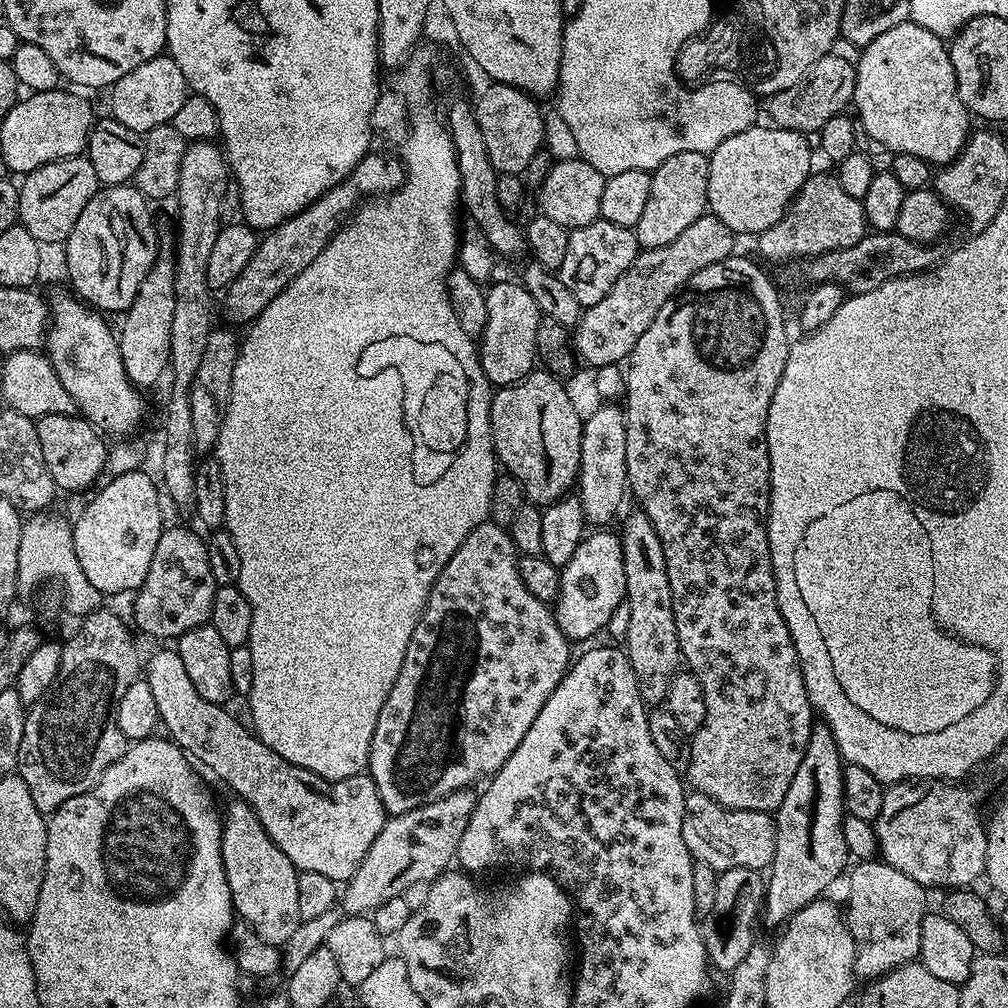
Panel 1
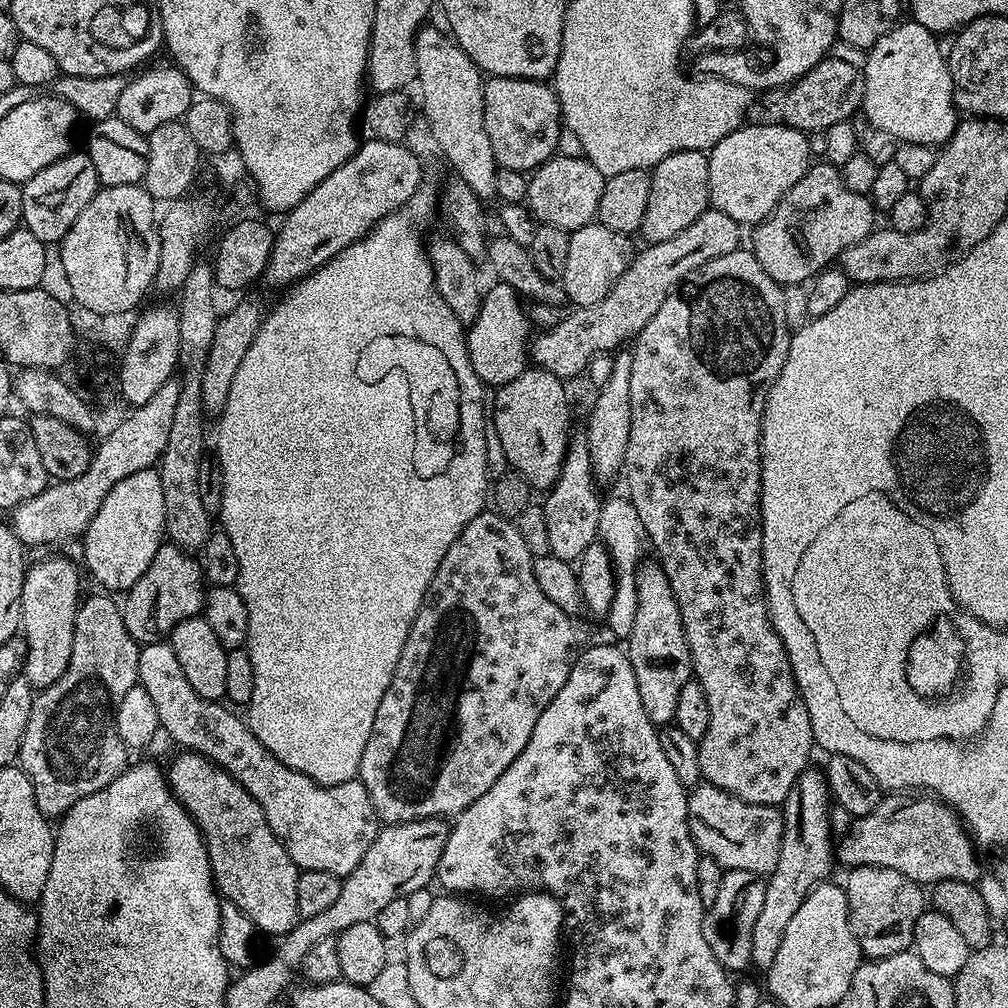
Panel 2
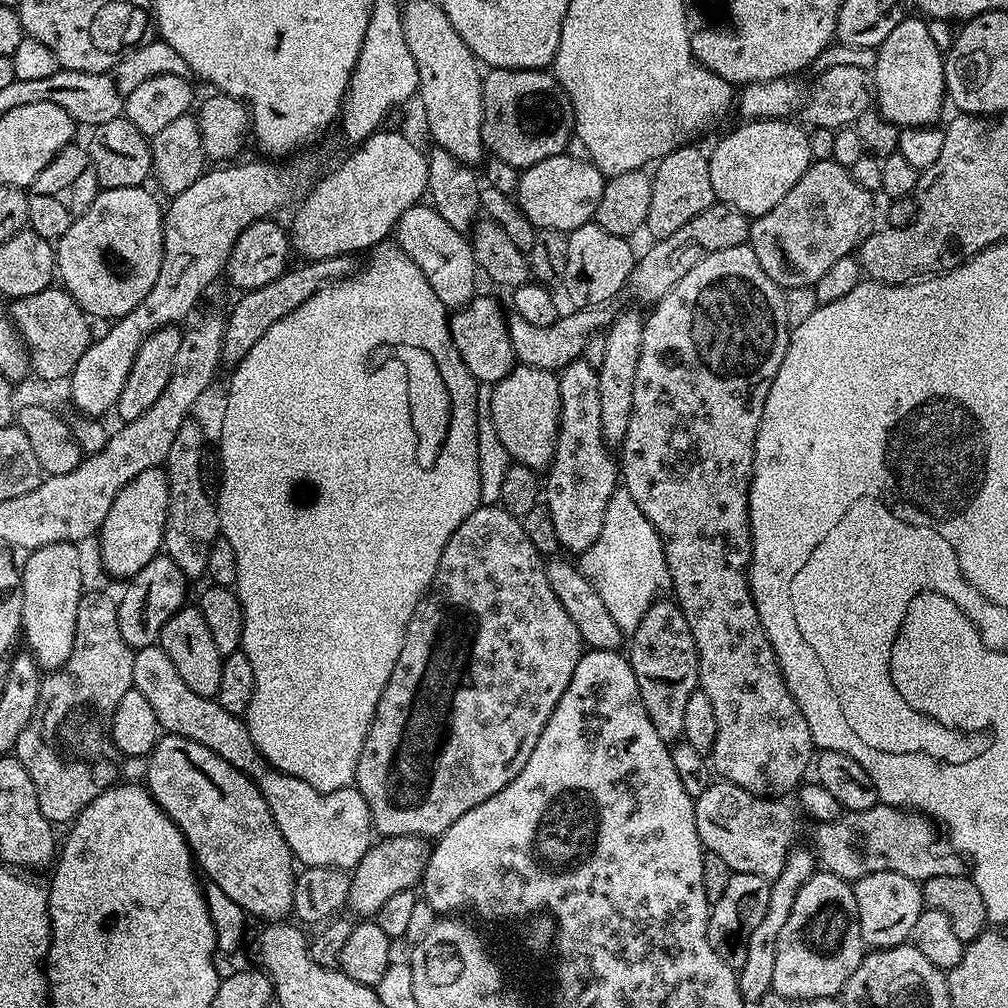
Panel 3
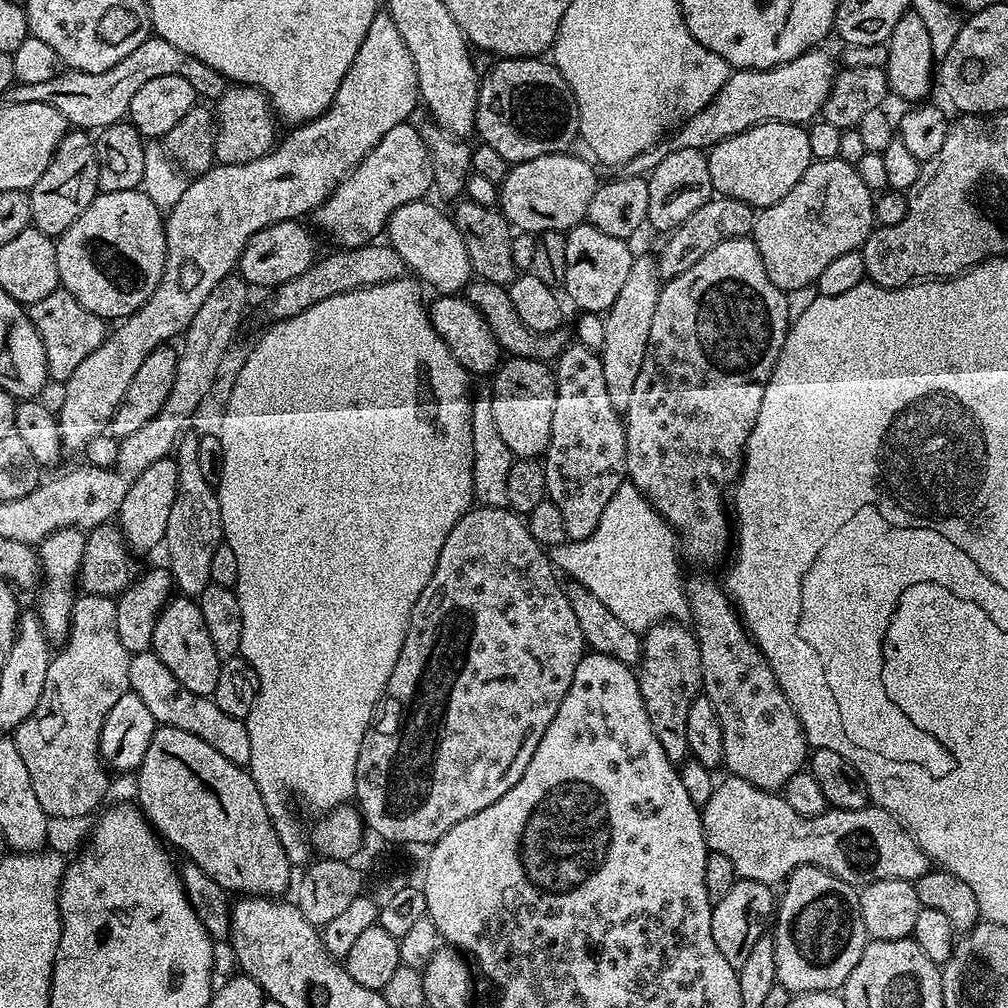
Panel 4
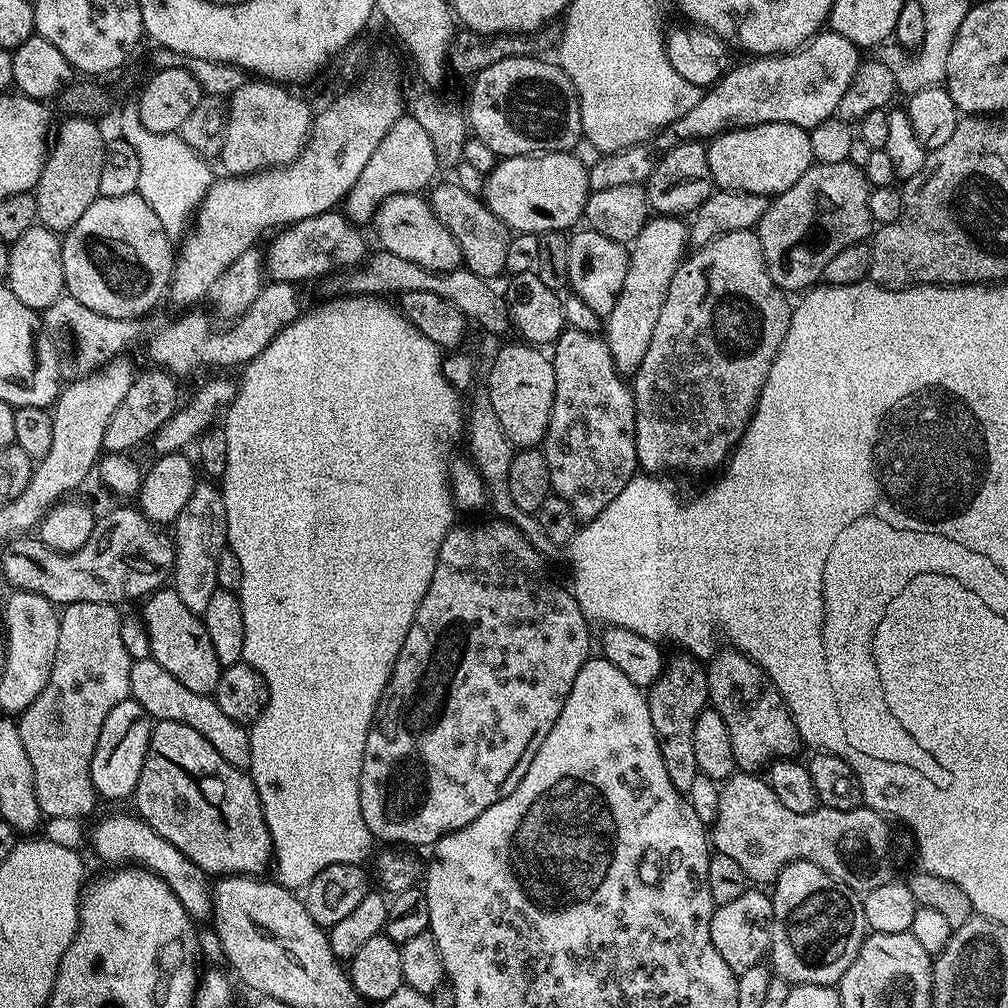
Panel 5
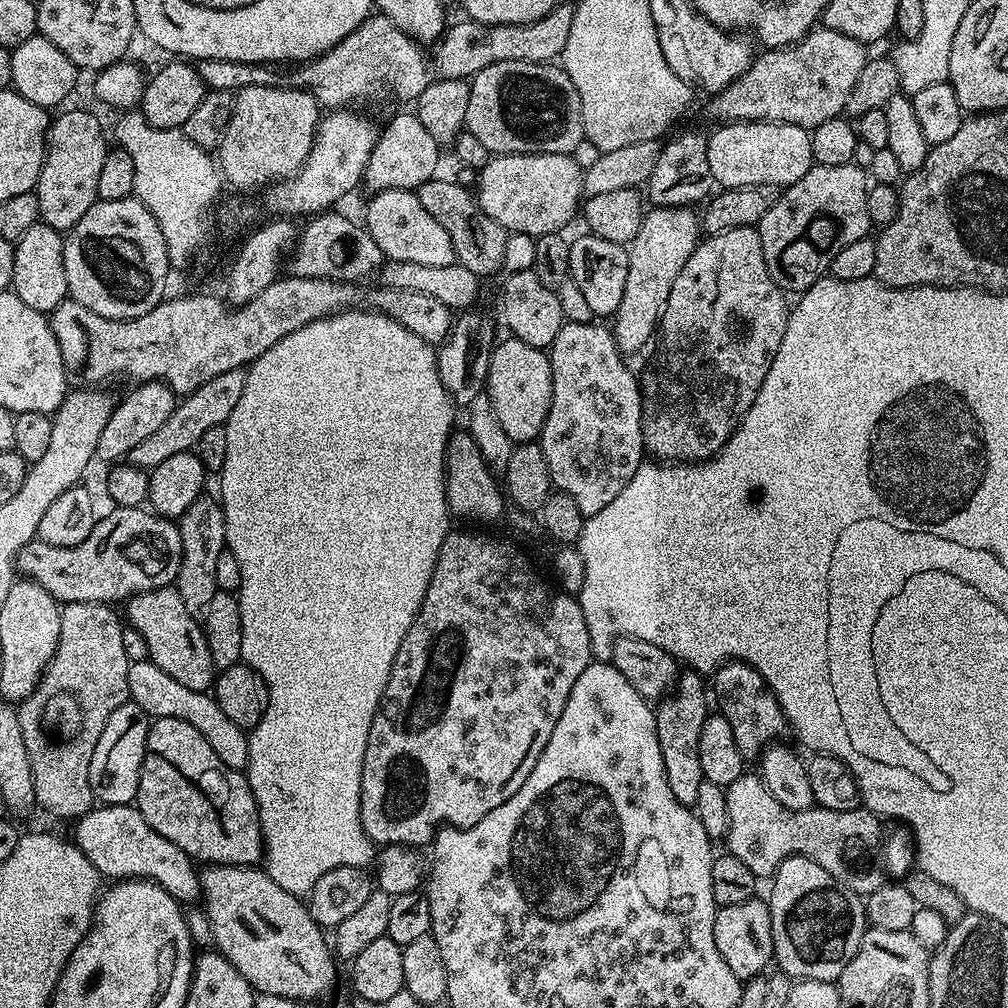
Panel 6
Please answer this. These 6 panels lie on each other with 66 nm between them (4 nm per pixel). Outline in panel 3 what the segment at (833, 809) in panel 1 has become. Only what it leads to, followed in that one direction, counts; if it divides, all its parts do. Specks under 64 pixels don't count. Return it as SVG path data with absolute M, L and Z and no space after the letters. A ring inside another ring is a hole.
M793 847L786 858L786 866L776 880L771 881L770 906L766 906L766 914L762 922L750 934L750 942L746 949L746 962L742 962L736 974L738 990L742 994L745 1005L755 1006L762 994L772 991L774 982L774 961L778 955L778 934L782 934L782 926L786 926L786 918L790 918L790 910L794 906L794 898L798 898L798 890L802 890L805 882L817 871L818 861L813 849Z

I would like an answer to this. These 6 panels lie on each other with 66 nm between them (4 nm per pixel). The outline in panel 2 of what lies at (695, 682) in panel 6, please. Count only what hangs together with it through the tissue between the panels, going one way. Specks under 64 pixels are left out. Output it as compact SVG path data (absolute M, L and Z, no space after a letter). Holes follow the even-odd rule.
M645 559L636 569L635 578L638 606L634 610L634 626L626 637L628 661L634 666L634 682L638 682L646 718L650 718L653 726L668 726L676 719L682 686L694 676L690 646L686 642L682 614L678 614L678 602L674 602L674 590L670 590L664 569L655 559Z

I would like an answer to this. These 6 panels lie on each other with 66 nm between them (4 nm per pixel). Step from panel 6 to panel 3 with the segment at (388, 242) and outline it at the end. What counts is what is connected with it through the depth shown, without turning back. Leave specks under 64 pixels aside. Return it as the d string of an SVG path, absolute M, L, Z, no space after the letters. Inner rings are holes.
M421 202L415 204L410 210L406 210L406 214L402 214L402 218L398 218L394 229L394 240L399 248L420 267L422 274L426 274L426 282L430 282L430 290L434 290L434 294L438 294L438 302L442 302L445 308L459 310L477 296L478 269L472 253L472 241L465 233L454 230L454 226L450 226L450 222L445 222L442 214L438 214L435 208Z

